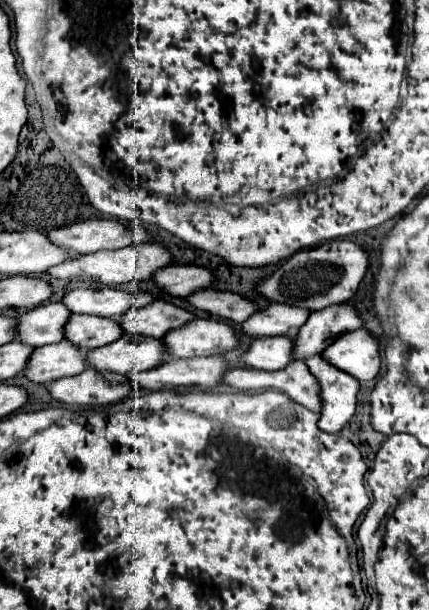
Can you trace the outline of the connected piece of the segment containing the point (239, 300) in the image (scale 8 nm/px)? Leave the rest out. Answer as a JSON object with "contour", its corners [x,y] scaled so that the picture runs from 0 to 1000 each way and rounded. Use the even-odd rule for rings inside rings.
{"contour":[[[471,474],[471,477],[457,477],[452,484],[443,484],[438,493],[462,507],[476,507],[476,510],[522,520],[522,523],[541,523],[550,530],[564,530],[583,516],[606,510],[592,493],[573,490],[569,484],[541,480],[541,477]]]}

